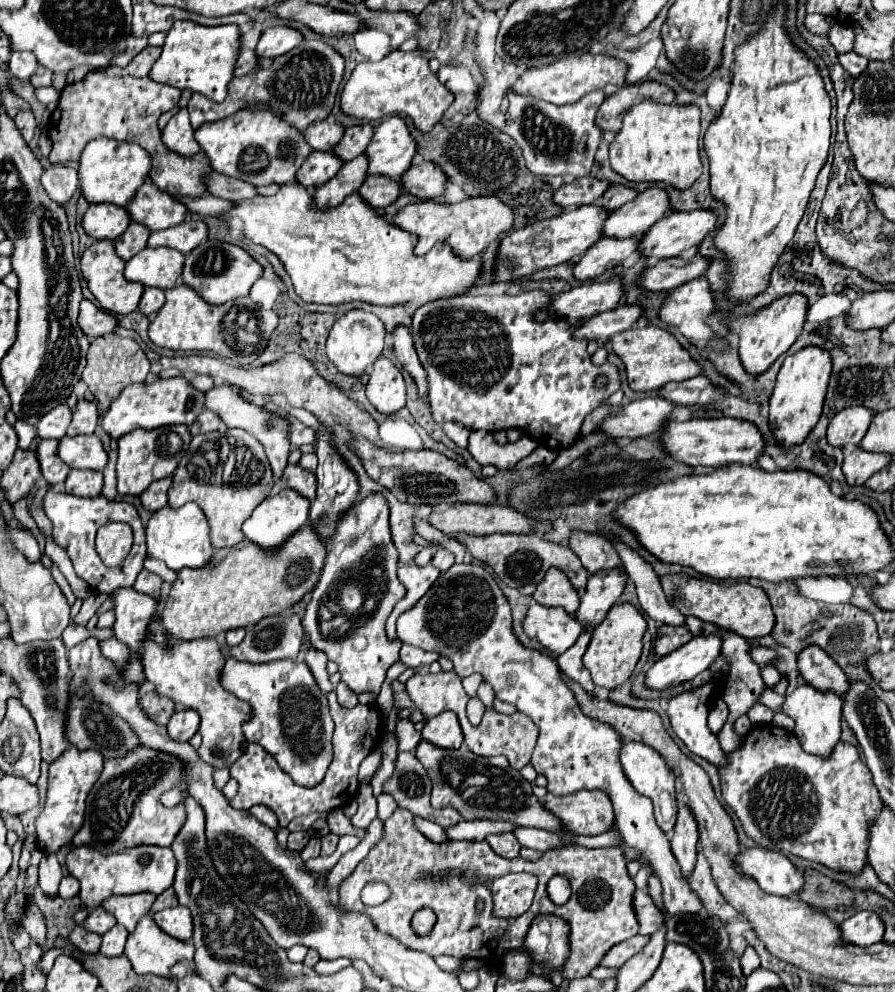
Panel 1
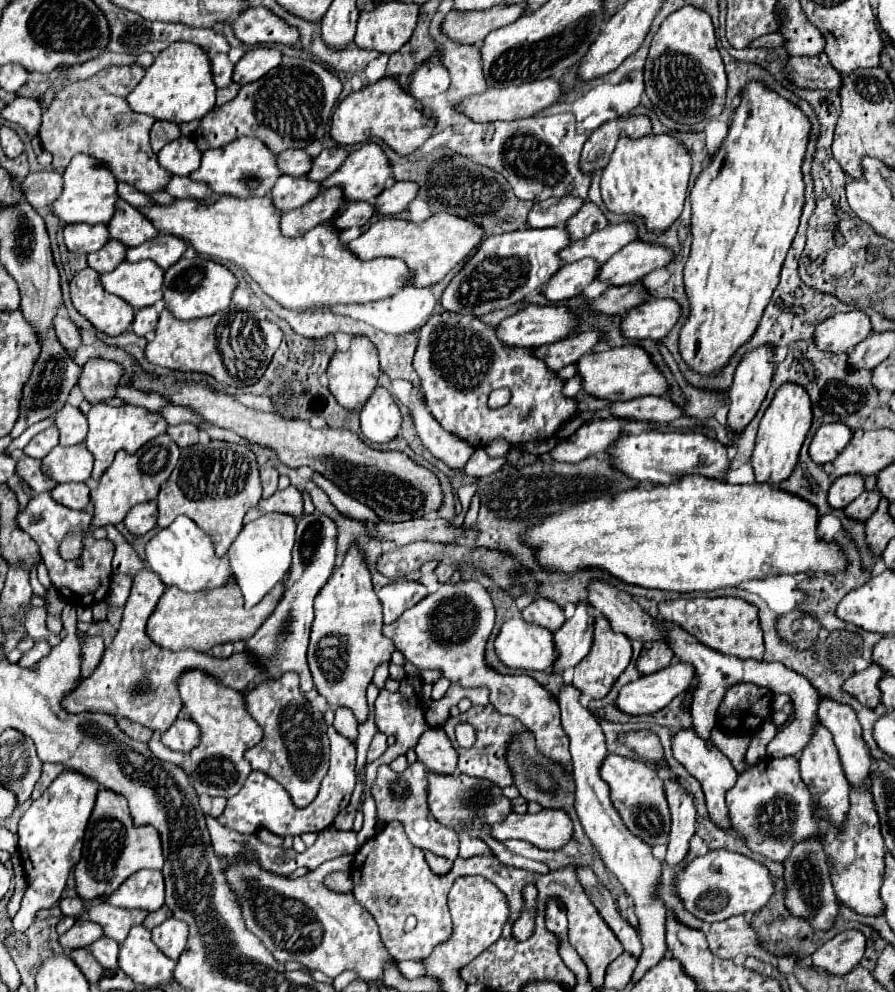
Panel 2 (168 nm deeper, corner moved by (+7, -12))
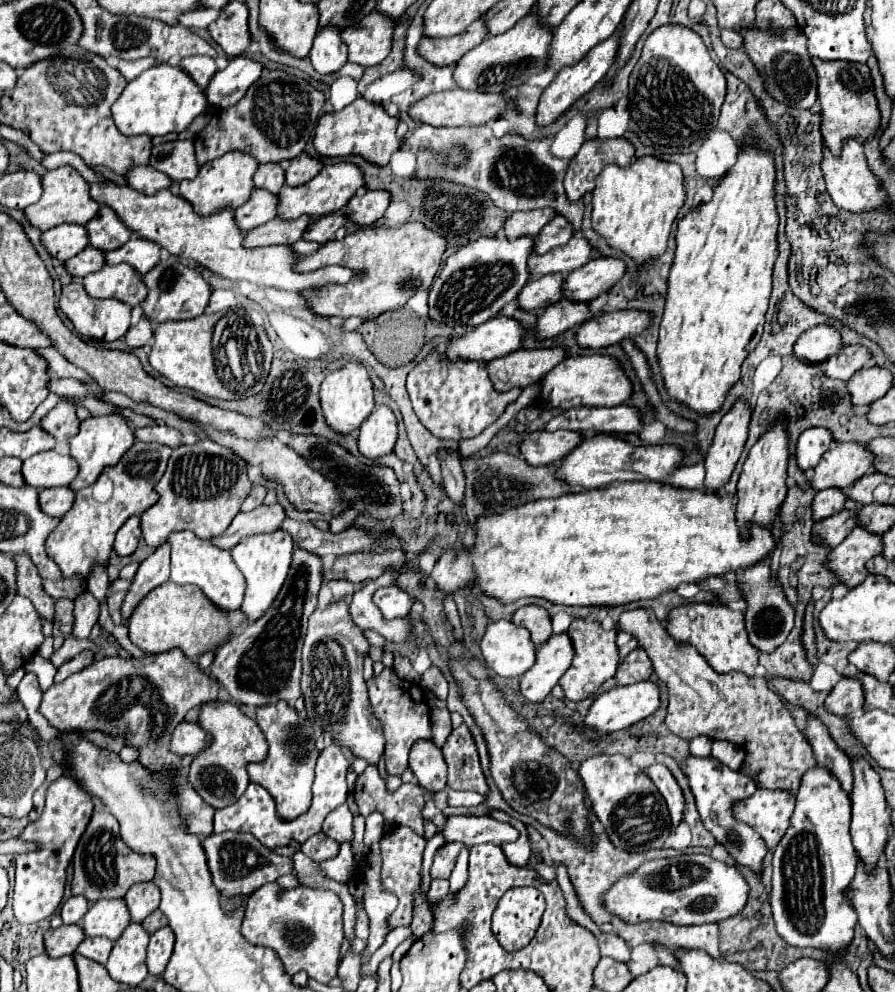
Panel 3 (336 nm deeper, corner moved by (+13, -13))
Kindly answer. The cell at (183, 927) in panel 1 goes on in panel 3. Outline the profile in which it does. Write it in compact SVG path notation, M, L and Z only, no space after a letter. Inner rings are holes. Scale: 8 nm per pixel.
M164 926L150 934L150 944L148 944L148 970L150 974L162 974L174 948L174 934L170 926Z

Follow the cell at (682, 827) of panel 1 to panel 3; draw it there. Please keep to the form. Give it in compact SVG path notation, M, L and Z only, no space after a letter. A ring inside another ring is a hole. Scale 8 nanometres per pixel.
M664 764L648 766L646 774L650 776L650 780L658 788L658 792L664 796L668 810L670 810L670 818L672 818L672 830L674 830L682 820L682 810L684 810L684 804L686 804L684 794L680 790L676 778L670 774L670 770Z

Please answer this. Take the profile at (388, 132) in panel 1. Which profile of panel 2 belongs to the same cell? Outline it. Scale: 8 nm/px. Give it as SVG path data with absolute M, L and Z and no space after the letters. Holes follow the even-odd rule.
M366 143L352 151L330 177L320 181L320 189L340 187L346 201L374 203L390 177L392 167L386 161L384 151L376 143Z

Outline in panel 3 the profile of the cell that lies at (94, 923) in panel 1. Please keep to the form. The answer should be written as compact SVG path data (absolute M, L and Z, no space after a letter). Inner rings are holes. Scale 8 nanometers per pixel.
M62 924L56 930L48 930L44 934L44 944L46 944L46 954L52 958L60 958L66 954L74 954L78 944L86 938L84 930L80 926L66 926Z

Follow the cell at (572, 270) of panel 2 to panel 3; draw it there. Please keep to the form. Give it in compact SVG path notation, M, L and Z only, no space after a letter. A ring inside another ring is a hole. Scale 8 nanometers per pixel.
M548 274L540 280L530 280L518 294L518 304L524 310L538 310L560 300L560 278L564 274Z

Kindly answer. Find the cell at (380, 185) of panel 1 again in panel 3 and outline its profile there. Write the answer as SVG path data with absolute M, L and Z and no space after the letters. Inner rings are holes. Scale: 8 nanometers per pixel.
M336 212L336 214L328 214L324 218L318 218L314 220L308 230L304 232L304 238L306 240L316 240L320 244L326 244L330 240L336 238L336 230L338 228L344 228L348 222L346 214L344 212Z

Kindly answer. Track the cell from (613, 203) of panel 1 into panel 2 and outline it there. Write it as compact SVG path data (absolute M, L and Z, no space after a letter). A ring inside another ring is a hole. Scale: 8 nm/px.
M586 201L582 205L582 209L574 217L570 217L566 221L566 229L568 229L570 241L582 239L582 237L594 233L596 229L606 227L606 225L608 225L608 221L606 221L604 213L594 203L590 203L590 201Z

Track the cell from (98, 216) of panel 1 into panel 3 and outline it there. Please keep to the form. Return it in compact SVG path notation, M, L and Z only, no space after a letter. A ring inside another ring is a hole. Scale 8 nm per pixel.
M65 223L44 232L42 242L52 256L68 260L88 246L88 232L82 225Z

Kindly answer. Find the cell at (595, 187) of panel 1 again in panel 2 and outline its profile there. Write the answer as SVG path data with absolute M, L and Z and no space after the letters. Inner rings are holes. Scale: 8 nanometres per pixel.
M562 197L562 199L550 199L534 203L528 213L528 227L532 229L544 229L544 227L564 227L566 221L582 207L584 201L578 201L578 197Z

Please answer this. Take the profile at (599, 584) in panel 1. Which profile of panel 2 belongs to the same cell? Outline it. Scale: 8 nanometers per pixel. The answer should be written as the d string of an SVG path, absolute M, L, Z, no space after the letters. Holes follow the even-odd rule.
M578 603L574 617L554 633L556 661L552 665L552 673L562 673L568 667L574 667L590 651L594 619L588 615L586 607L586 603Z

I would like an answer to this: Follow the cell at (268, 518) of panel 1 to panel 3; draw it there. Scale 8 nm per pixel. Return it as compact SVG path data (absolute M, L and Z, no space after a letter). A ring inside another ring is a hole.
M276 530L276 532L268 532L268 534L254 534L252 538L242 538L230 550L234 564L238 566L238 570L246 578L244 602L242 602L240 608L246 614L248 620L260 618L266 612L266 608L272 604L276 594L280 592L280 588L284 584L284 578L288 574L288 568L290 568L292 548L294 548L292 538L288 538L288 534L284 534L282 530Z

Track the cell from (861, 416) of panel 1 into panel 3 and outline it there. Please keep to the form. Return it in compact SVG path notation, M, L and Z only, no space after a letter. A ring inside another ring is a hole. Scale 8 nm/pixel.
M808 428L800 434L796 444L796 462L802 470L814 468L820 462L820 456L830 450L834 438L828 428Z

